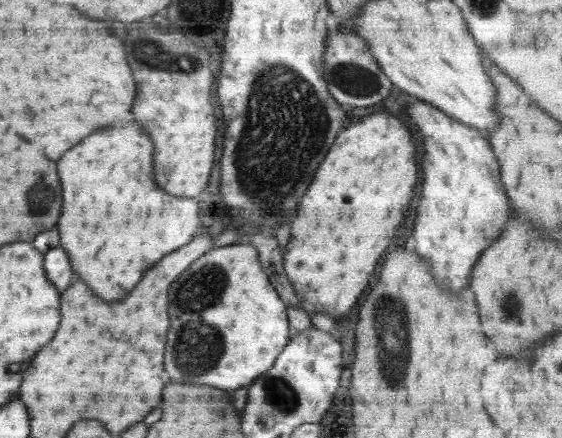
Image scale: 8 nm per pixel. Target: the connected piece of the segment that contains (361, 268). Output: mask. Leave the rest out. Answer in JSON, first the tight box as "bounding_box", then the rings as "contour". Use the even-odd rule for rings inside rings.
{"bounding_box":[283,113,416,320],"contour":[[[374,113],[362,121],[346,127],[330,147],[326,159],[320,163],[308,193],[300,199],[298,217],[290,221],[291,236],[283,252],[284,271],[302,309],[312,313],[327,313],[340,320],[348,313],[360,293],[366,289],[372,271],[382,259],[396,227],[402,223],[406,205],[416,183],[416,153],[412,133],[404,123],[388,113]]]}

